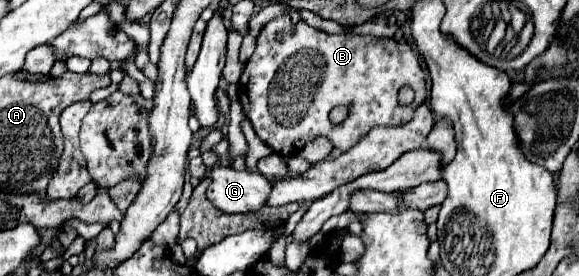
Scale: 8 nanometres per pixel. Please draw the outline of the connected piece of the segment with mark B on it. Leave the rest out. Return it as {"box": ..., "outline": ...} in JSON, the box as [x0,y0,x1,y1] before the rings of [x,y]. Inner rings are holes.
{"box":[237,16,425,154],"outline":[[[277,16],[265,24],[257,36],[257,48],[241,74],[237,90],[243,112],[251,120],[257,136],[277,154],[295,154],[307,140],[315,140],[317,136],[329,138],[333,146],[337,146],[341,152],[347,152],[351,146],[355,146],[355,142],[359,142],[359,138],[363,138],[363,134],[367,134],[367,130],[375,126],[399,126],[401,120],[409,122],[413,110],[425,102],[425,76],[417,54],[407,42],[363,34],[327,34],[305,24],[303,20],[299,20],[295,28],[297,32],[291,34],[289,16]],[[277,34],[283,34],[283,38],[277,40]],[[403,86],[409,86],[415,92],[415,100],[405,108],[399,106],[397,100],[397,94]],[[335,106],[349,108],[347,120],[337,126],[329,122],[329,112]]]}

